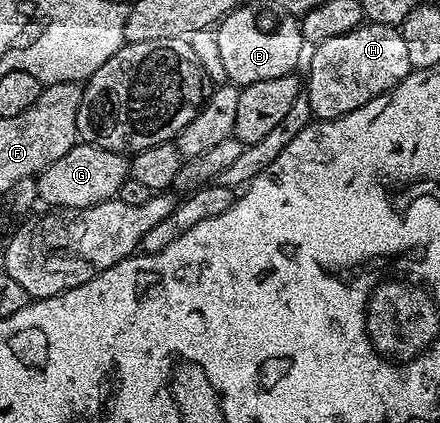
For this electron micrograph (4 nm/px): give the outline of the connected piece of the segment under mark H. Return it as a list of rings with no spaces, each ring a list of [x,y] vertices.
[[[370,21],[355,27],[351,32],[343,32],[343,36],[331,36],[331,40],[316,43],[314,50],[317,51],[309,62],[309,80],[307,78],[304,81],[303,92],[309,100],[314,119],[317,120],[347,116],[347,112],[363,108],[381,94],[394,90],[408,76],[411,69],[400,29]]]

